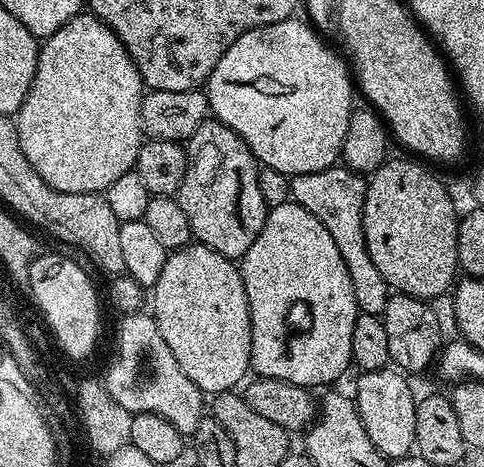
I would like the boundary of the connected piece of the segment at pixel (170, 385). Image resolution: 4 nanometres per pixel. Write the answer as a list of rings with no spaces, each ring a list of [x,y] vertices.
[[[152,313],[127,314],[120,320],[117,355],[109,362],[113,367],[109,385],[114,397],[128,406],[132,414],[154,414],[175,424],[182,436],[196,434],[203,417],[201,409],[207,406],[206,399],[201,389],[187,380],[187,372],[179,368],[179,360],[175,360],[171,348],[167,348],[167,340],[163,340]]]

